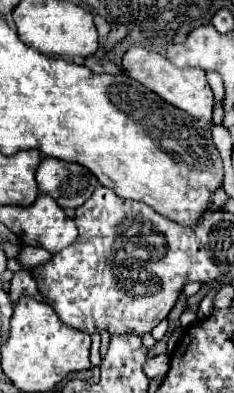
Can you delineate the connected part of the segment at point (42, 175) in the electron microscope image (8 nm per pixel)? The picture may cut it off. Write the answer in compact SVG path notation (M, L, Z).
M51 157L41 161L35 179L41 193L53 197L61 207L73 209L83 205L99 185L97 177L89 169Z

